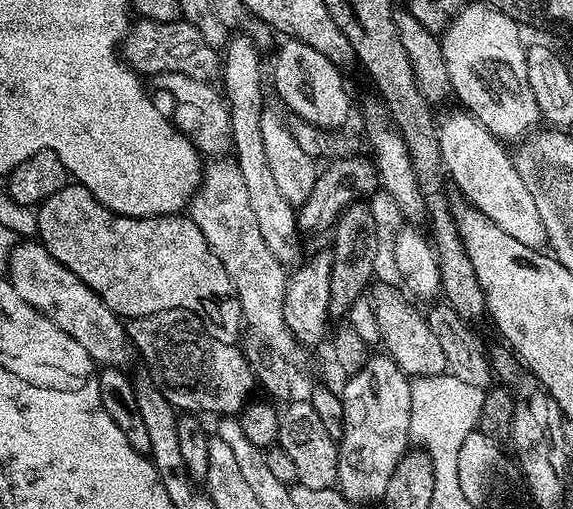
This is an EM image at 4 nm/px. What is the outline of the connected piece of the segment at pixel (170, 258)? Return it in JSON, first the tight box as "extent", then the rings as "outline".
{"extent":[35,183,245,345],"outline":[[[68,183],[57,195],[49,195],[38,206],[35,225],[39,228],[37,240],[44,245],[77,279],[84,281],[90,289],[119,316],[120,319],[144,317],[157,311],[187,309],[201,318],[206,331],[213,339],[221,339],[226,345],[236,344],[240,340],[245,322],[237,291],[215,252],[209,247],[201,227],[191,221],[187,215],[169,217],[118,217],[106,209],[84,185]]]}

